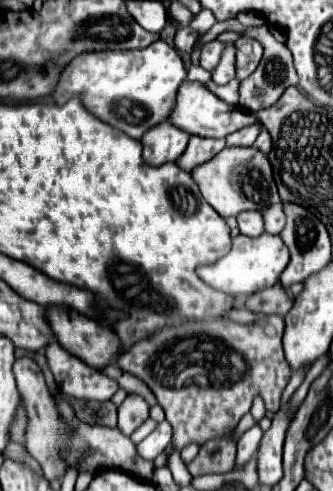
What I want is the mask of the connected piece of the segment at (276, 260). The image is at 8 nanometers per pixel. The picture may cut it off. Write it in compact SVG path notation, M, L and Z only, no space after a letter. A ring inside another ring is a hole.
M263 232L259 238L247 238L239 234L237 238L233 238L233 248L227 256L223 256L213 266L201 266L197 272L209 286L241 300L279 282L279 276L287 264L289 264L289 250L287 246L283 246L281 236Z

